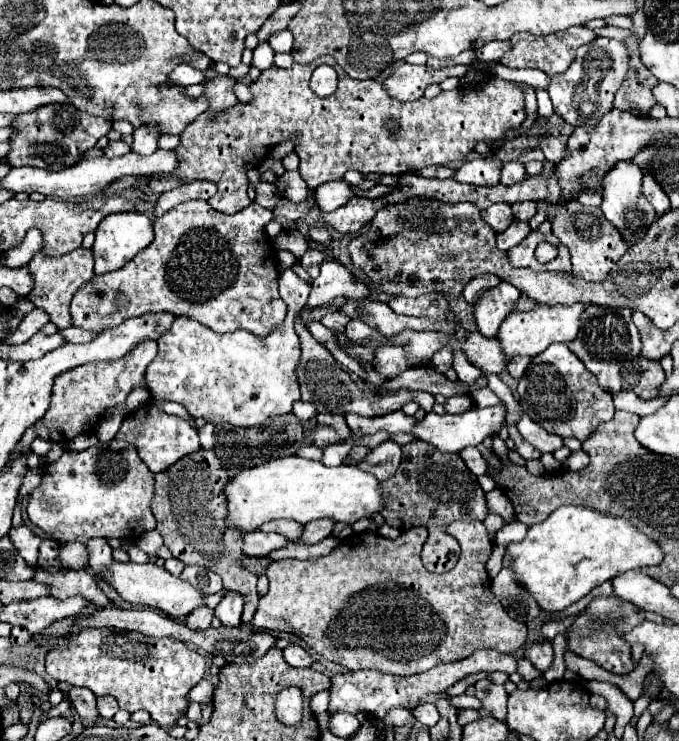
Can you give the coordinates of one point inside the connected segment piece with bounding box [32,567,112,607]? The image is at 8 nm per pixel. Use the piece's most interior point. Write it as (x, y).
(63, 583)

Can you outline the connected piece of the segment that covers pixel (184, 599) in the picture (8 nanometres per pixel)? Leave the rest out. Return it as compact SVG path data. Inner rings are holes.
M114 561L106 579L118 591L118 595L124 601L128 601L132 605L146 605L146 607L152 607L152 609L160 609L166 615L170 615L172 619L188 617L190 611L194 611L196 607L206 605L204 595L200 591L196 591L190 583L182 581L180 577L170 575L164 567L158 567L156 563L138 565L138 563L132 563L132 561L128 561L128 563Z

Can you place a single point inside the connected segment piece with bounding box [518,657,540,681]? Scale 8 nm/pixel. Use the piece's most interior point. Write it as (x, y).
(526, 669)

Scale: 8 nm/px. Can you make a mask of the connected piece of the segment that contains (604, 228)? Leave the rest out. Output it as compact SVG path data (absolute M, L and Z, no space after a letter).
M576 199L562 205L548 205L548 219L552 221L552 233L564 243L572 255L572 273L584 281L600 281L626 253L626 243L612 223L608 223L598 207L584 207Z

